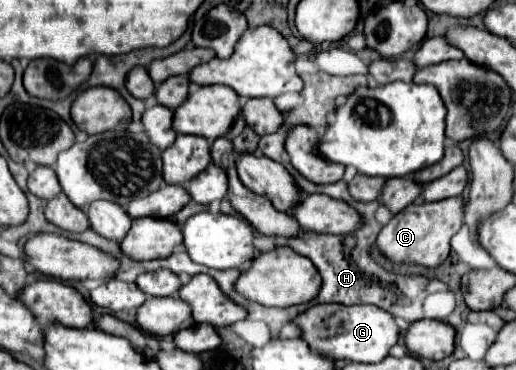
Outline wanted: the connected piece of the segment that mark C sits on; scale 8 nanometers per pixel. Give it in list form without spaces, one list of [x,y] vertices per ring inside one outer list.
[[[445,198],[439,202],[413,202],[399,214],[395,214],[389,224],[385,224],[375,240],[379,252],[399,264],[437,268],[449,256],[449,240],[459,232],[463,224],[463,200]]]

